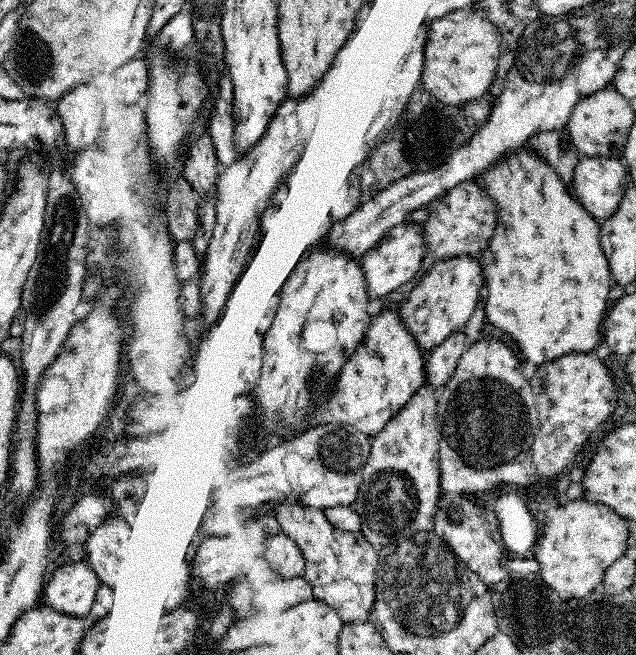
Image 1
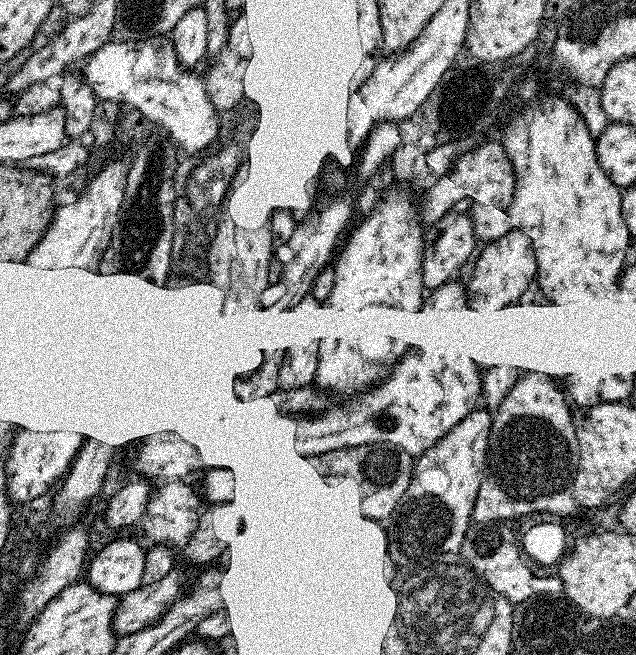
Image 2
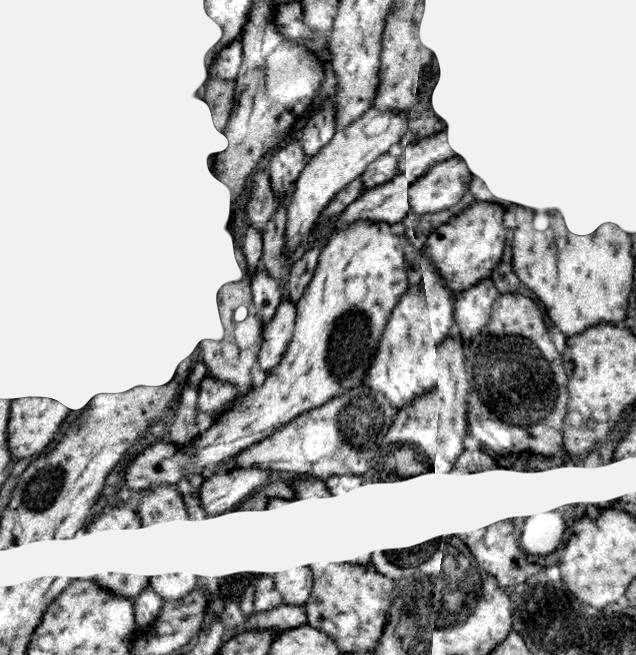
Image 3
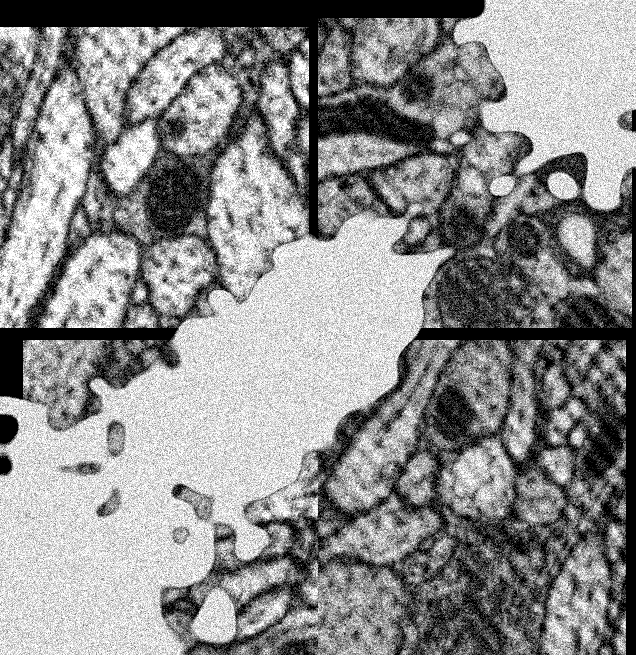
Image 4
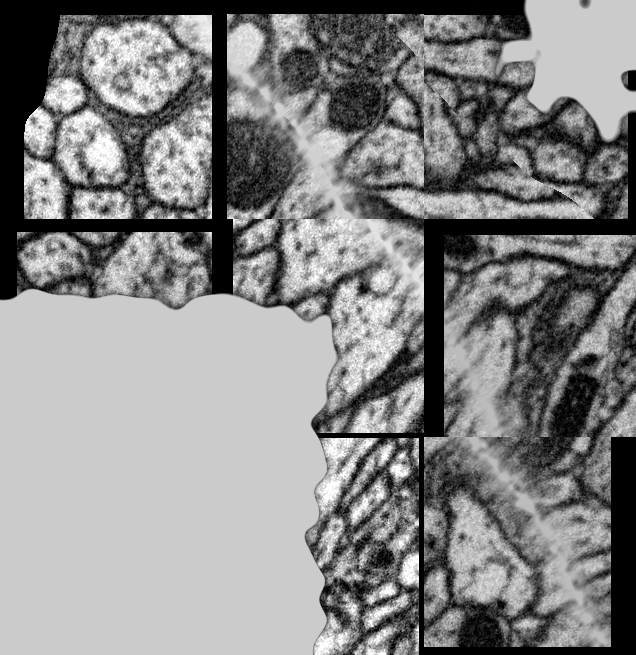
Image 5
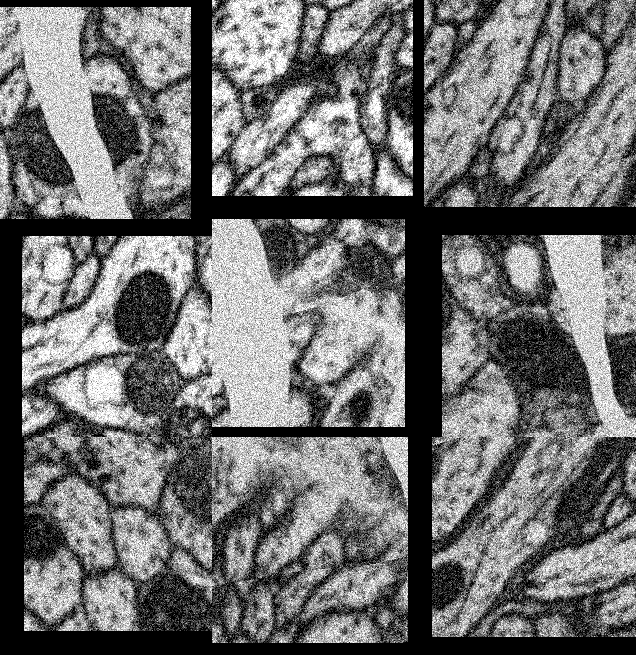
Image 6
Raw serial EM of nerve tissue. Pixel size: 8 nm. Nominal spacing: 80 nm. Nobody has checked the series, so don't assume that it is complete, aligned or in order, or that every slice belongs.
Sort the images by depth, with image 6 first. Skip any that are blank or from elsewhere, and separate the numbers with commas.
6, 3, 1, 2, 5, 4

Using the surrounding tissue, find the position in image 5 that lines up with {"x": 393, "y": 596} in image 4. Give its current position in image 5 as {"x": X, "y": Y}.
{"x": 582, "y": 470}

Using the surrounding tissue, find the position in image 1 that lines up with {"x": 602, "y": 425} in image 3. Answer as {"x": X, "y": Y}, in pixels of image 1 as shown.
{"x": 575, "y": 450}

